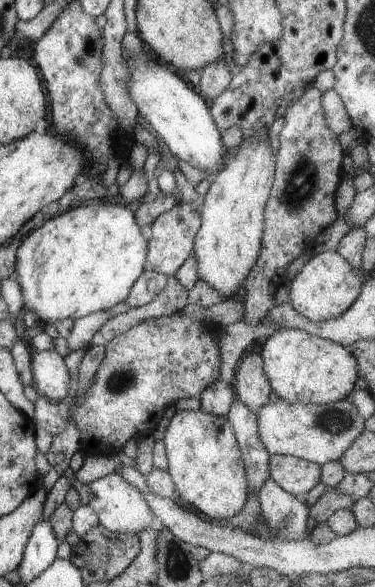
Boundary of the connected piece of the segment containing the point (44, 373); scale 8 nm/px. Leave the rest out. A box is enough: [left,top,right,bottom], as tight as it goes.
[31,349,70,402]

